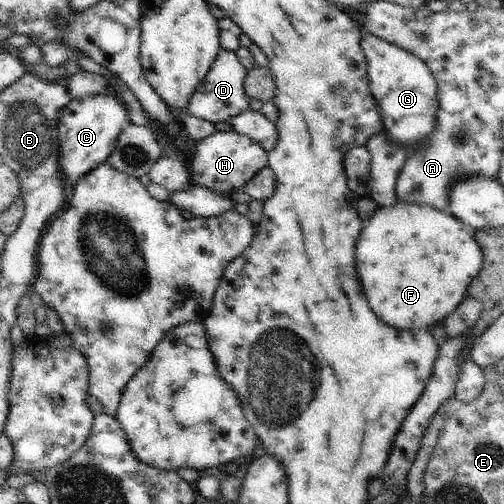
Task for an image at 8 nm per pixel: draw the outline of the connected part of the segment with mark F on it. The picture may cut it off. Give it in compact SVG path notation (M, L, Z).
M396 203L390 208L378 207L356 242L356 272L362 282L370 310L385 325L405 331L428 331L444 322L467 297L467 288L477 277L484 257L475 239L475 229L428 205Z

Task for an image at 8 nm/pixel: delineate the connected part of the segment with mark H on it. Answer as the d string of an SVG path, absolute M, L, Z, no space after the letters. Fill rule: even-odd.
M216 131L211 137L197 142L194 158L189 169L191 182L222 196L231 197L234 190L243 190L247 182L254 178L268 164L267 152L249 136L229 132Z

